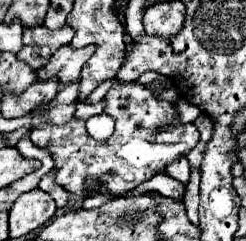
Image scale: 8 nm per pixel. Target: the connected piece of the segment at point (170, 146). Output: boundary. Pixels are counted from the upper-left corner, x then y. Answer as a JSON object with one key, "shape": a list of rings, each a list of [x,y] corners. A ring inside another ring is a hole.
{"shape":[[[115,80],[111,90],[105,94],[103,102],[105,102],[103,112],[115,118],[115,132],[105,142],[93,140],[85,130],[85,122],[75,116],[65,124],[41,122],[29,132],[29,138],[35,146],[47,148],[51,152],[57,166],[55,182],[69,192],[87,196],[85,180],[99,178],[101,180],[99,192],[111,192],[117,196],[125,194],[127,190],[139,186],[141,182],[165,170],[177,158],[187,156],[199,142],[199,130],[193,124],[173,126],[171,130],[165,130],[161,134],[151,134],[159,124],[169,122],[175,110],[173,104],[157,100],[153,92],[139,82],[121,84]]]}

